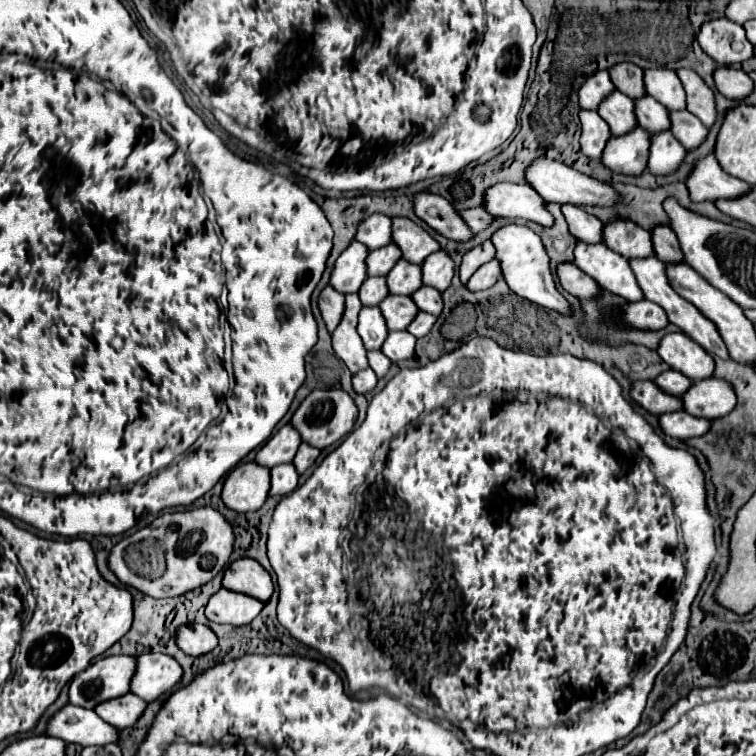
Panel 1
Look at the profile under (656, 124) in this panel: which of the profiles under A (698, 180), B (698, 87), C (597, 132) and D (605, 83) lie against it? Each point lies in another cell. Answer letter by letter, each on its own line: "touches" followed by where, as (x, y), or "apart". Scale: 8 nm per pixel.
A: apart
B: apart
C: apart
D: apart

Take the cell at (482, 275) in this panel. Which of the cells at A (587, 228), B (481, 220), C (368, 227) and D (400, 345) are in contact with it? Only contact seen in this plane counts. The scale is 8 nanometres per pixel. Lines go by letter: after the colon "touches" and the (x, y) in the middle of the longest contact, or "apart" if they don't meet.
A: apart
B: apart
C: apart
D: apart

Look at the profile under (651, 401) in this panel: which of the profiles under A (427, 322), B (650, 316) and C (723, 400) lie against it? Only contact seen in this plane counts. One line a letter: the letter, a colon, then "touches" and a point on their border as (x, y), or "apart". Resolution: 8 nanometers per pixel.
A: apart
B: apart
C: touches (684, 402)

